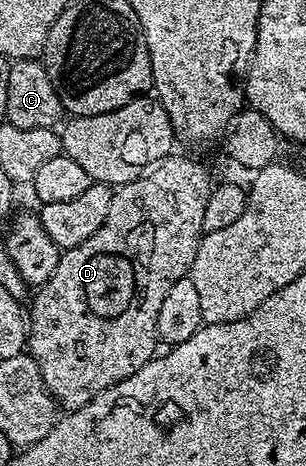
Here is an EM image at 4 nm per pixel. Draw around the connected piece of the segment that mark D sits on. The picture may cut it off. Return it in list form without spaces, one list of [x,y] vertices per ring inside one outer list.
[[[180,152],[170,154],[162,162],[140,174],[135,180],[124,182],[122,186],[114,189],[111,212],[107,212],[107,220],[103,220],[103,228],[99,228],[99,232],[95,232],[95,236],[83,240],[83,244],[64,251],[59,264],[55,264],[55,272],[51,272],[48,280],[32,295],[33,307],[30,305],[27,310],[29,319],[27,352],[37,361],[37,367],[43,376],[43,384],[48,388],[49,395],[57,401],[57,405],[62,411],[77,410],[83,404],[95,400],[95,396],[99,396],[99,392],[119,384],[119,380],[127,380],[127,376],[139,372],[139,368],[143,368],[143,364],[147,364],[158,353],[159,307],[163,305],[163,300],[167,297],[171,284],[175,280],[186,277],[193,266],[195,252],[201,243],[202,234],[205,233],[203,211],[207,208],[207,200],[211,196],[214,185],[214,179],[209,179],[209,170],[203,163],[196,162],[195,159],[188,158],[187,155],[180,154]]]

